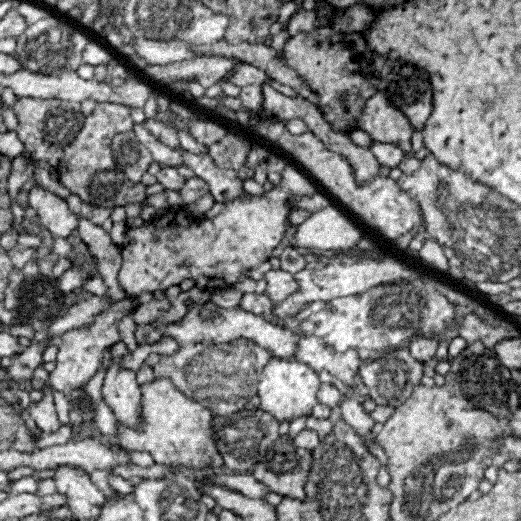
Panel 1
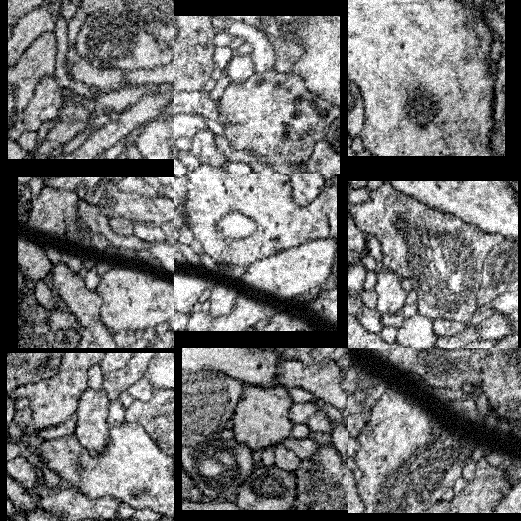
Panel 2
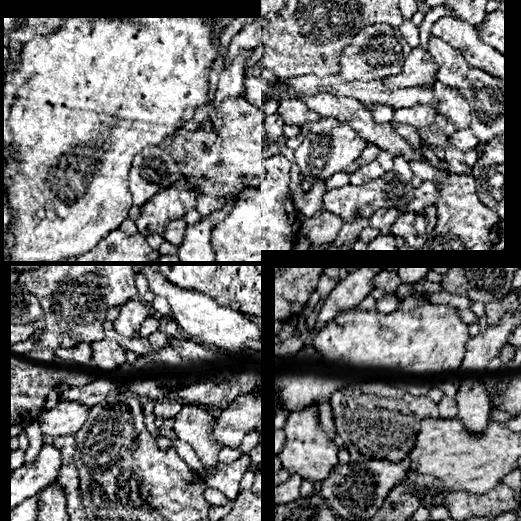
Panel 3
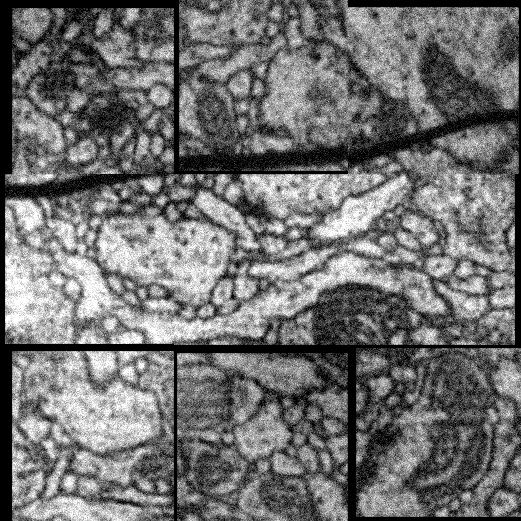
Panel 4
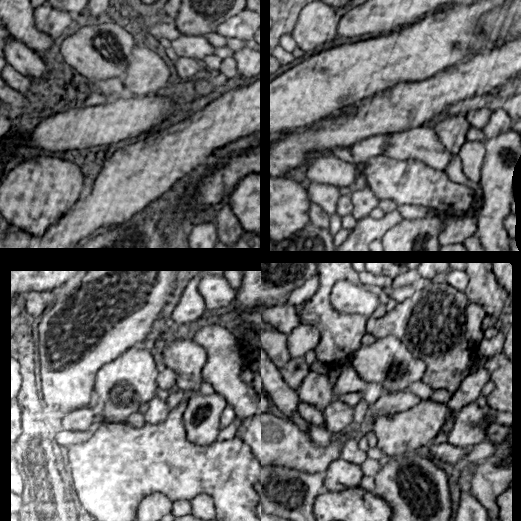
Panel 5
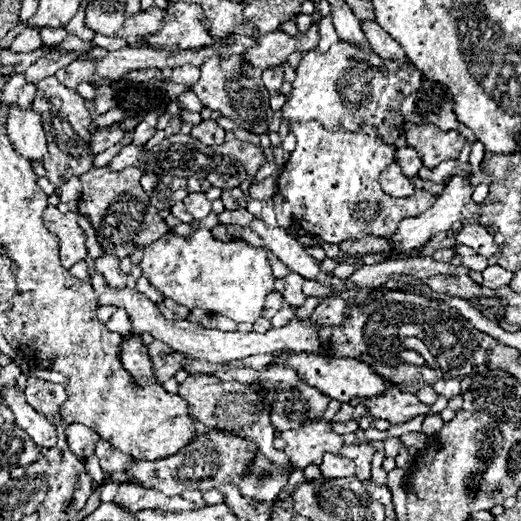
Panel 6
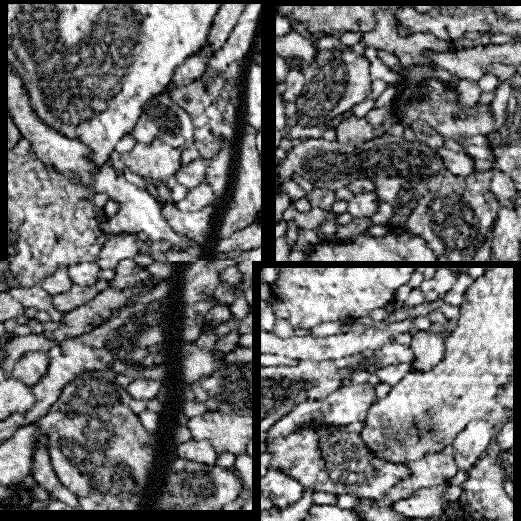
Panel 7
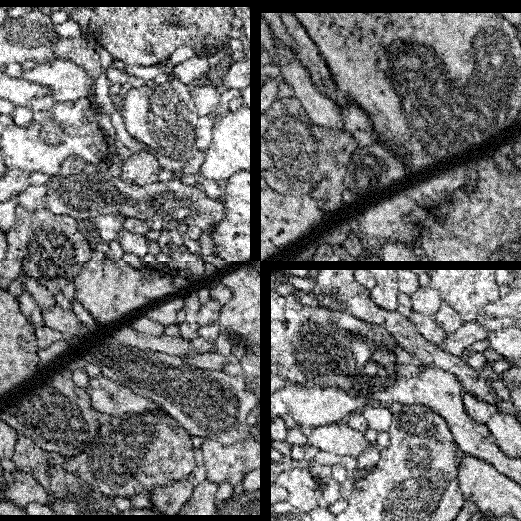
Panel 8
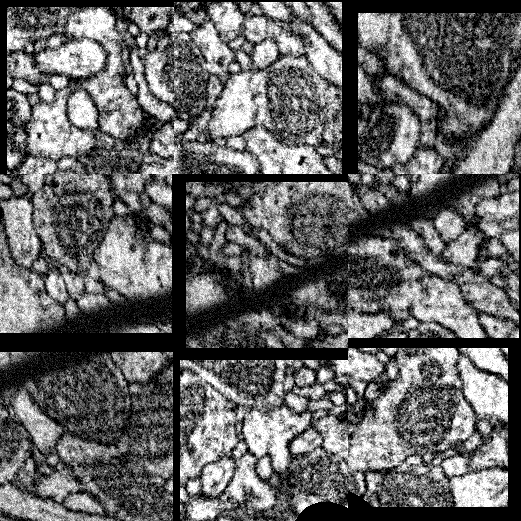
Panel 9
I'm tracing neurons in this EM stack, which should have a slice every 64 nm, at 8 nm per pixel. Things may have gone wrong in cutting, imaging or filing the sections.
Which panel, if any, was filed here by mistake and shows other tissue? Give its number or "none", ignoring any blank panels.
5

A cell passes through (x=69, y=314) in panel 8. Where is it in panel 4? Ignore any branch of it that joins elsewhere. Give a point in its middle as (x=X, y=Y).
(x=66, y=232)

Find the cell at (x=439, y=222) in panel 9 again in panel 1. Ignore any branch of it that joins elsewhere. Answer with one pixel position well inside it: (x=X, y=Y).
(x=491, y=288)

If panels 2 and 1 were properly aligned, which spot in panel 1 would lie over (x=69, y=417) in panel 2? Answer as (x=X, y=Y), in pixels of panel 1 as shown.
(x=95, y=371)

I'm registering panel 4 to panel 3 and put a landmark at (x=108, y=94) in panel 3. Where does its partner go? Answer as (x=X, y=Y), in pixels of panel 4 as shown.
(x=442, y=44)

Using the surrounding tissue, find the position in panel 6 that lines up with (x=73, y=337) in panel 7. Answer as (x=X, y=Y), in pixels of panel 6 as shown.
(x=506, y=339)

